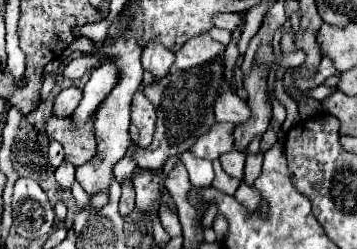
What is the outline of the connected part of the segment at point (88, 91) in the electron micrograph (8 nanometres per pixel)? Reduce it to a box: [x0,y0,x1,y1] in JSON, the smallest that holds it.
[71,65,119,125]

